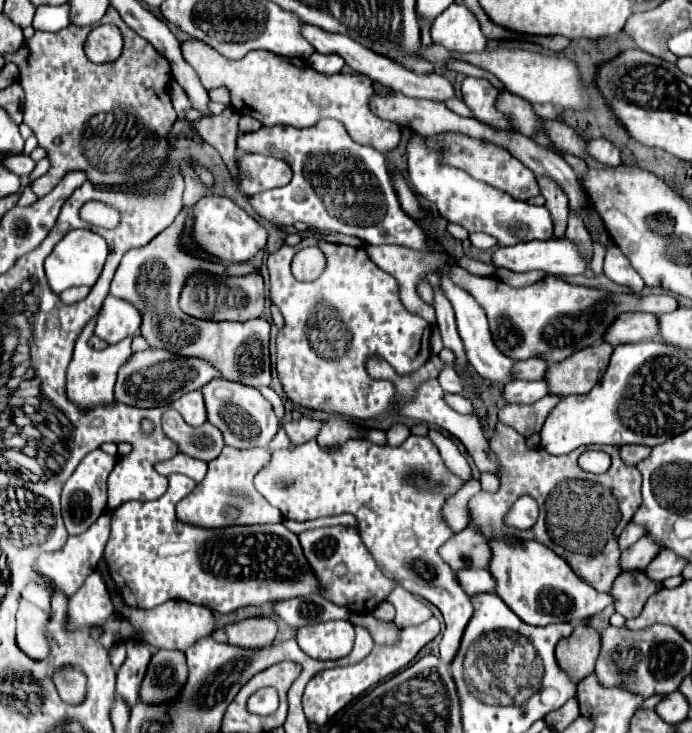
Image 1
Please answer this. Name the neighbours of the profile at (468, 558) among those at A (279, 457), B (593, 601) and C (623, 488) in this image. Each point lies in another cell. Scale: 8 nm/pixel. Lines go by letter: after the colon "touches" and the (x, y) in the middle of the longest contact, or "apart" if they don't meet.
A: touches (448, 563)
B: touches (490, 550)
C: touches (479, 530)

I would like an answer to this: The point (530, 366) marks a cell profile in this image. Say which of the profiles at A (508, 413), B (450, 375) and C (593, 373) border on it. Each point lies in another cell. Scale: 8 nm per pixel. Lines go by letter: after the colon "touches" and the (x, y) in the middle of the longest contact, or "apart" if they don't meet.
A: apart
B: apart
C: touches (545, 370)

